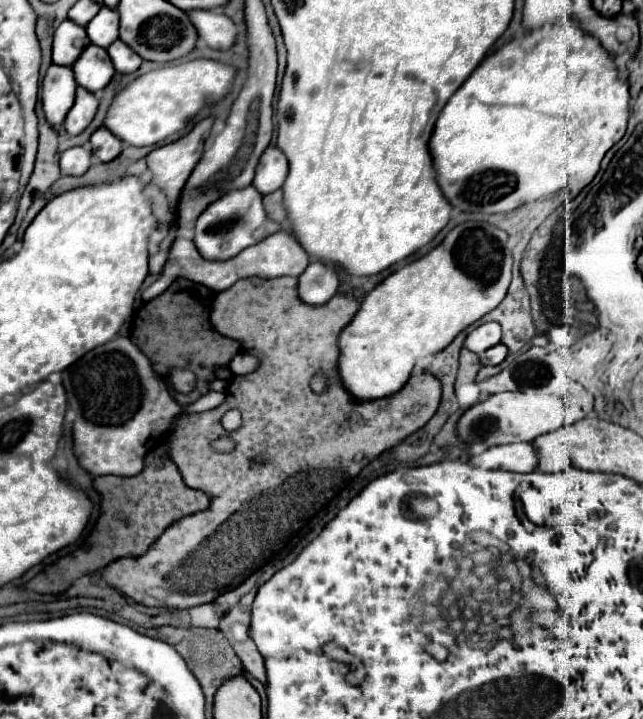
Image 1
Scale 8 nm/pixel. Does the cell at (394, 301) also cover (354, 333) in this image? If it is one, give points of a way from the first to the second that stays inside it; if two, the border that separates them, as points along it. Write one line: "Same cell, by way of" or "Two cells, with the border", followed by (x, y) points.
Same cell, by way of (373, 313)

